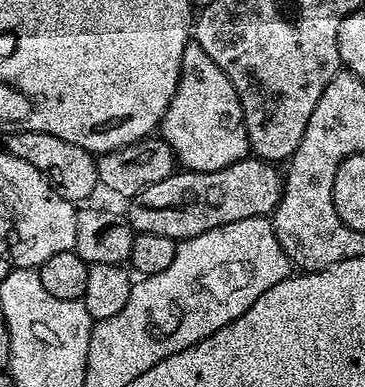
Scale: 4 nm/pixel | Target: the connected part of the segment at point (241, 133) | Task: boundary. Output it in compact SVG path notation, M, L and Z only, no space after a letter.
M194 42L185 46L179 85L175 97L169 102L169 110L163 115L161 138L175 151L176 161L189 172L212 172L225 166L233 166L233 162L238 160L248 159L251 143L247 137L237 90L233 82L229 82L225 70L221 70L221 66L217 66L217 62L213 62L213 58L209 58L209 54L205 54L205 50L201 50L201 46Z

